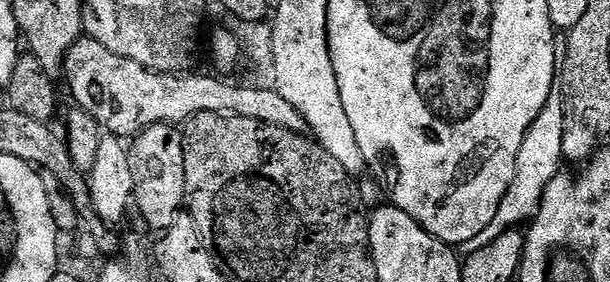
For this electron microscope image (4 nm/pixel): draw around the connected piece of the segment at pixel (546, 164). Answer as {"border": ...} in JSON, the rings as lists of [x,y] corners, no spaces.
{"border":[[[556,85],[552,89],[548,101],[544,101],[544,109],[540,109],[540,117],[536,117],[536,121],[532,121],[532,125],[524,137],[524,145],[520,145],[520,153],[516,157],[516,177],[512,177],[512,185],[508,185],[508,193],[504,193],[504,201],[489,228],[491,232],[497,233],[517,228],[522,225],[518,223],[524,222],[523,224],[525,224],[537,212],[544,189],[560,173],[561,167],[558,166],[563,166],[563,145],[562,88]]]}

